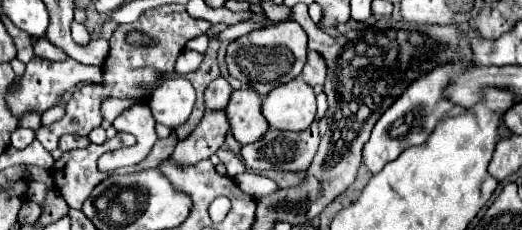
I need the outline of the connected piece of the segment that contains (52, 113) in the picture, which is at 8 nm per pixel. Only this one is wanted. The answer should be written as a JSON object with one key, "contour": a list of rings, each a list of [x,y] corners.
{"contour":[[[61,99],[55,107],[47,109],[47,111],[41,115],[41,125],[51,125],[51,123],[59,121],[59,119],[63,117],[63,113],[65,113],[65,103],[63,103],[63,99]]]}

